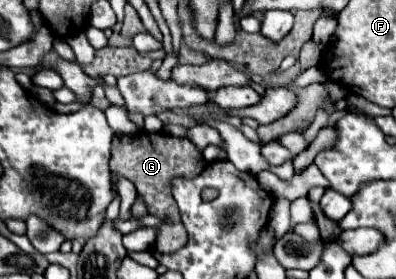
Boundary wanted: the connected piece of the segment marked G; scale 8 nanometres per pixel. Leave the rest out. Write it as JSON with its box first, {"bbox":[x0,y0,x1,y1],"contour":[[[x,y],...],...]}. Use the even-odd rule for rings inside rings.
{"bbox":[111,133,203,255],"contour":[[[139,133],[139,135],[115,135],[111,147],[111,171],[127,177],[135,183],[137,193],[145,199],[151,215],[167,217],[169,223],[159,227],[159,235],[155,241],[155,251],[161,255],[175,253],[187,245],[187,231],[179,219],[179,209],[171,193],[171,179],[175,177],[195,177],[203,171],[203,165],[197,163],[199,151],[195,145],[189,145],[189,139],[173,137],[167,133]]]}

